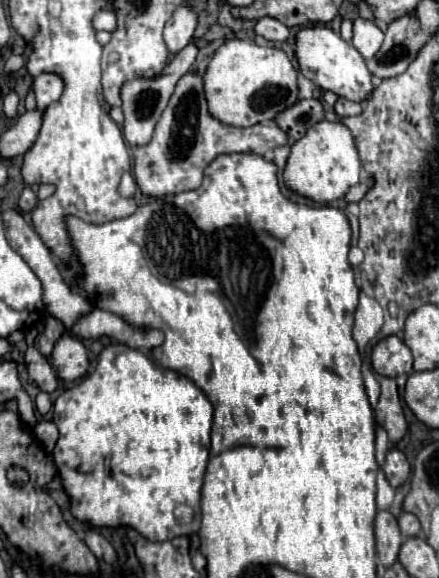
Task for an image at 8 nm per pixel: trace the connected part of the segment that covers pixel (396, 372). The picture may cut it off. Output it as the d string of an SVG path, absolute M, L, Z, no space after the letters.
M387 337L373 347L373 369L383 377L399 377L413 373L413 357L409 347L399 337Z

